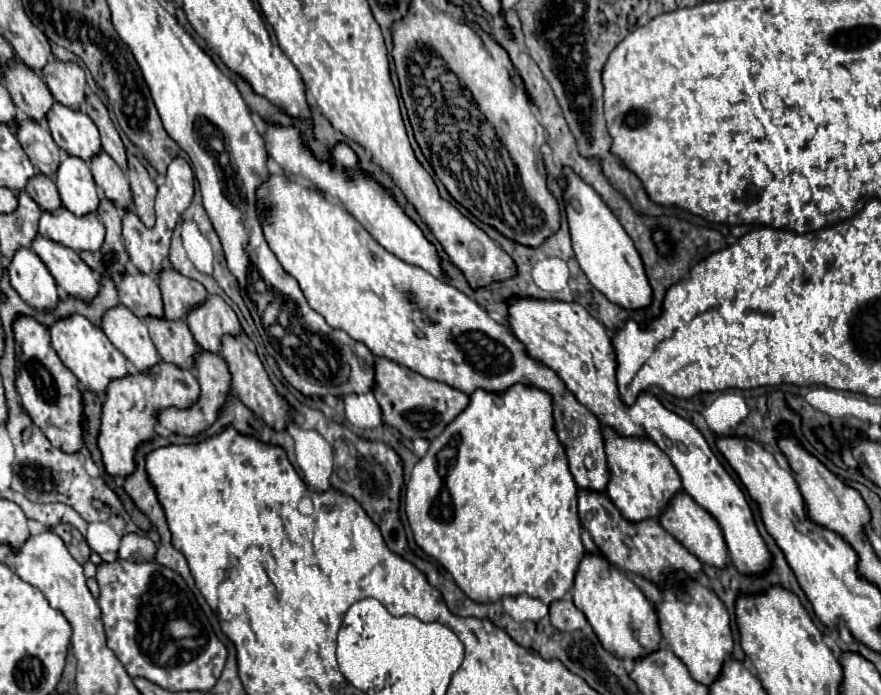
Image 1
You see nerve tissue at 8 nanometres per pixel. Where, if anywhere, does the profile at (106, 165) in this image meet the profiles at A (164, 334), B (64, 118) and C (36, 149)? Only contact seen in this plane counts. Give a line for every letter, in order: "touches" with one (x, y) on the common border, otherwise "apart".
A: apart
B: touches (95, 154)
C: apart

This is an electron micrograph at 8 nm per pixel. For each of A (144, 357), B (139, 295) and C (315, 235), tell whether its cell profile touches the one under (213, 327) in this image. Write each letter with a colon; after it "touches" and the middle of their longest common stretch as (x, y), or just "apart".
A: apart
B: apart
C: apart

